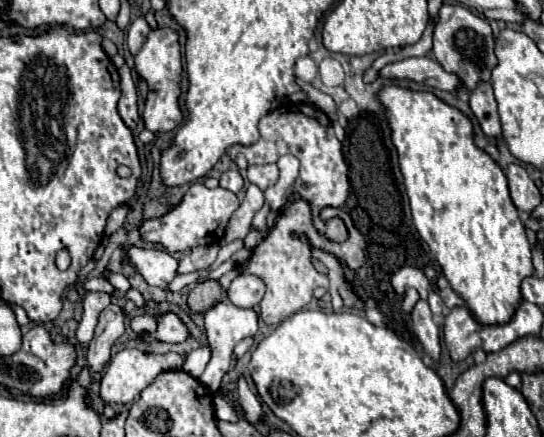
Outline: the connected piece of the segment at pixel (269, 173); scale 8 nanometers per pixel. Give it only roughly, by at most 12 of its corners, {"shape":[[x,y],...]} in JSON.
{"shape":[[277,164],[249,166],[247,180],[261,190],[279,178]]}

